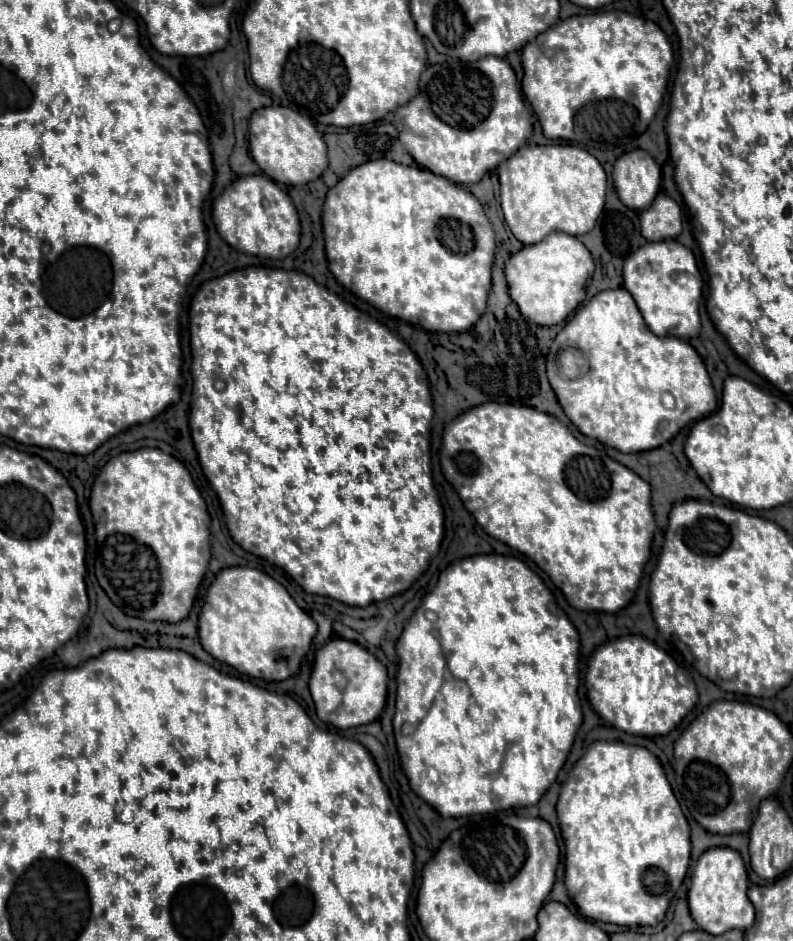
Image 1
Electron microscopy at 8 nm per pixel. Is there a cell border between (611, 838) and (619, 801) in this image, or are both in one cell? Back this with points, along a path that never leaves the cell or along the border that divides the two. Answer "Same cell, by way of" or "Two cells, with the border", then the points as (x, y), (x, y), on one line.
Same cell, by way of (602, 817)

